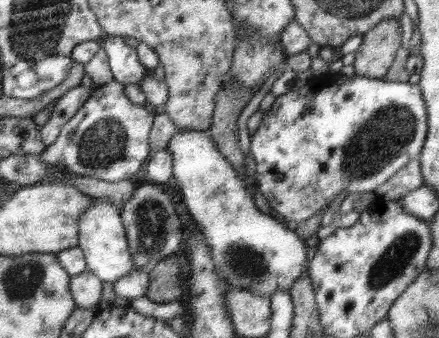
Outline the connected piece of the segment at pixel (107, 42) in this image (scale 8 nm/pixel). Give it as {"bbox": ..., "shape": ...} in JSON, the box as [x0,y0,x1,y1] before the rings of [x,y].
{"bbox":[101,35,155,85],"shape":[[[105,35],[101,42],[107,54],[114,81],[124,85],[139,84],[147,73],[155,75],[153,71],[147,71],[144,68],[143,64],[139,62],[138,51],[124,43],[122,37]]]}

